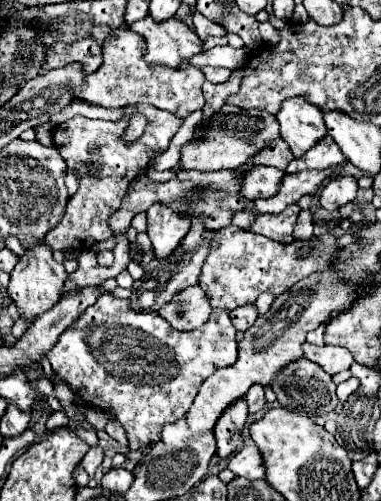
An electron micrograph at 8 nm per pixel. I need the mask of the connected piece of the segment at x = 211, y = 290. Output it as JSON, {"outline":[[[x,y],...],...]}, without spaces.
{"outline":[[[226,226],[218,230],[212,238],[210,252],[198,276],[198,284],[202,286],[212,308],[234,310],[244,304],[254,304],[262,292],[278,296],[286,292],[290,286],[294,286],[298,280],[308,276],[310,272],[325,270],[332,264],[338,264],[338,252],[341,249],[341,246],[336,246],[336,238],[330,232],[326,232],[318,236],[318,246],[306,258],[300,258],[298,256],[300,242],[284,246],[266,236]]]}

